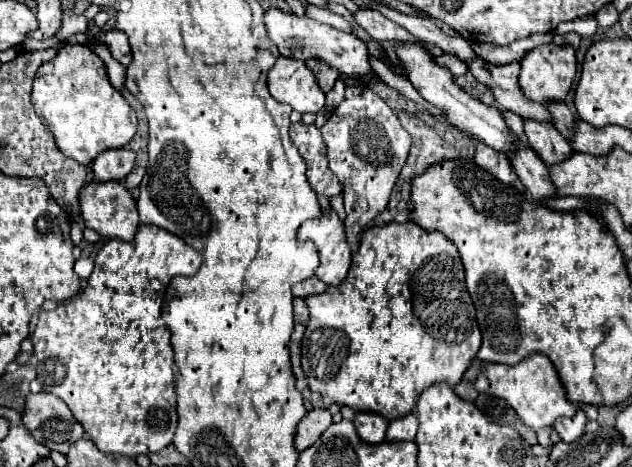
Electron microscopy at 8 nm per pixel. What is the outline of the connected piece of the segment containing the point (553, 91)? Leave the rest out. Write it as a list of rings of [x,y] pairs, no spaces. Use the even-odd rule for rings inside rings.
[[[545,43],[533,51],[529,51],[521,59],[521,73],[519,73],[519,85],[521,91],[537,101],[537,103],[549,103],[549,101],[563,101],[567,91],[573,85],[577,73],[577,61],[575,61],[575,49],[571,45],[555,45]]]

